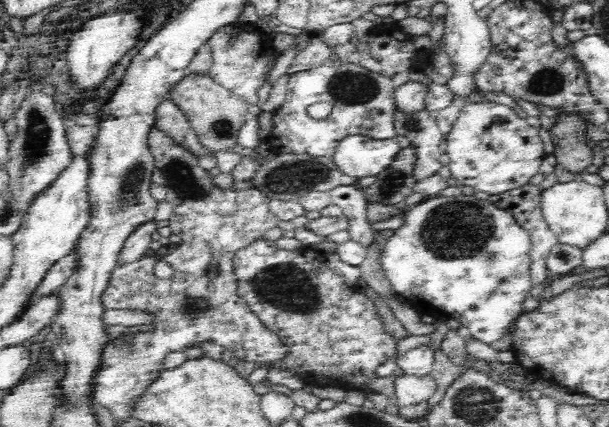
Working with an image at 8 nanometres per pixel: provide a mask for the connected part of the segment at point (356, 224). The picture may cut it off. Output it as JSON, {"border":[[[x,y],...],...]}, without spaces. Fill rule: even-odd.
{"border":[[[343,185],[334,188],[329,194],[331,203],[342,208],[343,215],[348,220],[347,231],[351,240],[366,250],[373,248],[377,230],[372,228],[372,222],[368,220],[368,203],[364,198],[363,189],[354,185]]]}

